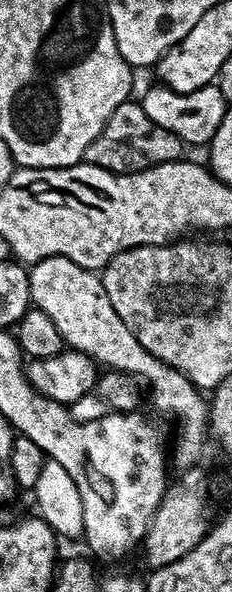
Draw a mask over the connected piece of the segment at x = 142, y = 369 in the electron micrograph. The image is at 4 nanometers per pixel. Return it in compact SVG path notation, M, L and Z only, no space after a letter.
M44 258L38 262L32 263L28 267L29 271L29 301L34 307L43 312L47 312L47 316L51 316L51 321L55 323L55 328L59 328L59 336L63 336L66 347L70 350L78 350L87 355L88 358L93 359L94 362L100 364L102 367L110 370L122 370L128 374L133 375L134 378L140 380L147 387L147 398L153 401L153 406L161 414L166 414L169 418L174 418L177 421L177 435L171 438L171 462L178 466L178 471L184 472L186 470L192 470L202 465L201 461L205 458L205 438L207 442L207 435L209 434L209 404L206 395L202 391L198 390L193 385L191 380L187 380L187 376L183 376L175 368L168 366L166 362L160 362L155 356L151 356L143 348L143 344L139 344L139 340L135 340L135 336L131 332L131 328L127 328L127 324L123 324L123 320L119 320L119 312L115 312L115 308L111 308L111 300L107 300L107 292L103 288L100 277L94 271L85 270L79 264L75 264L71 260L66 258Z

